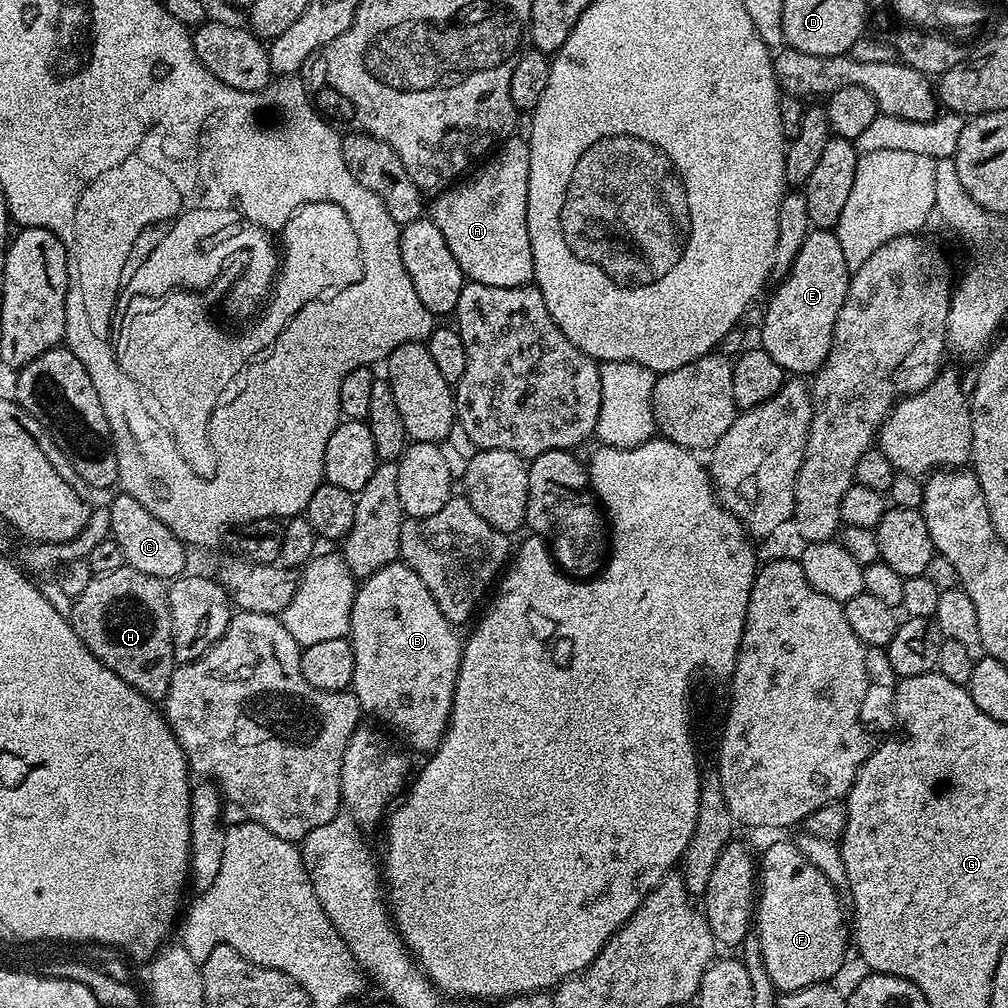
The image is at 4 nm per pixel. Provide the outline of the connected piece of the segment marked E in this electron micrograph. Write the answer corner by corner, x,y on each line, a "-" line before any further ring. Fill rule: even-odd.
812,230
809,231
806,242
802,242
802,250
798,250
798,254
794,258
792,267
788,269
784,280
776,288
776,297
768,304
768,309
764,312
764,321
760,324
760,340
758,340
759,347
766,350
766,354
770,354
770,358
774,358
774,362
778,362
778,366
782,366
785,373
795,374
800,378
808,378
823,366
826,358
832,349
832,335
834,334
834,322
838,318
838,310
842,310
842,302
848,296
848,281
850,279
850,269
846,262
846,254
842,254
842,246
838,246
838,238
835,231
832,230

